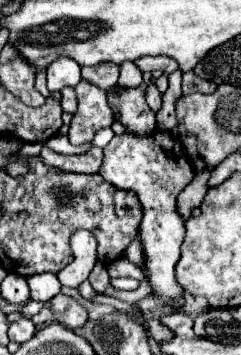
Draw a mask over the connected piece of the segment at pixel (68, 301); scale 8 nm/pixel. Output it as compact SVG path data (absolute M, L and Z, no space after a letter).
M58 294L52 300L48 300L44 308L32 316L31 321L36 326L45 322L60 322L68 328L82 328L84 322L88 322L88 312L74 298L66 294Z

